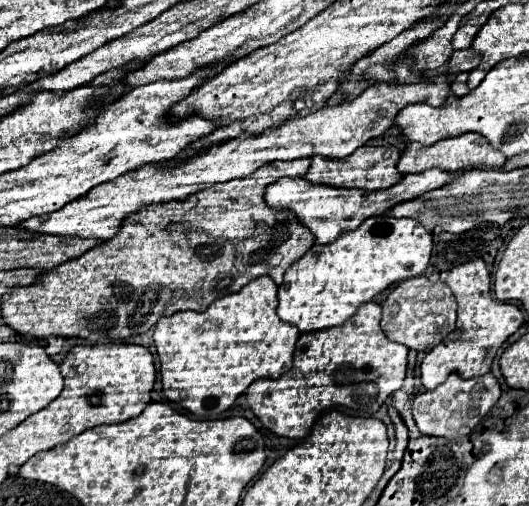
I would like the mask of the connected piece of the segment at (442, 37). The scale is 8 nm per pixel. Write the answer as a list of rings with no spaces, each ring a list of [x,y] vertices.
[[[449,19],[445,21],[443,27],[439,27],[435,33],[431,33],[431,37],[427,37],[427,41],[421,41],[415,49],[411,49],[411,55],[415,55],[417,63],[415,69],[425,71],[425,69],[437,69],[441,67],[453,53],[451,49],[451,37],[457,31],[459,21],[457,19]]]

